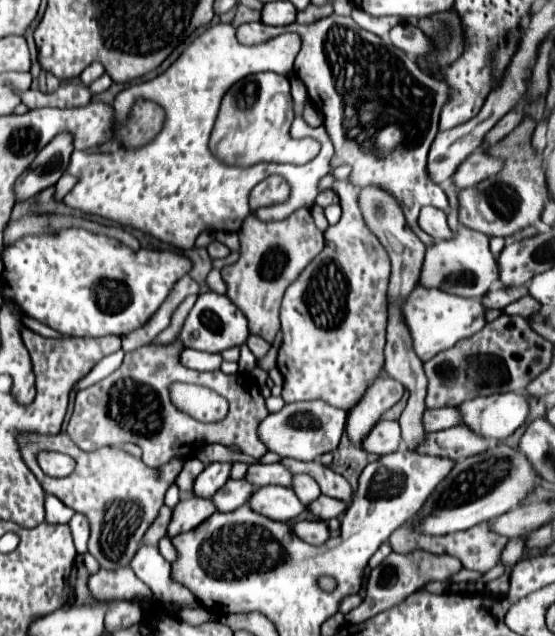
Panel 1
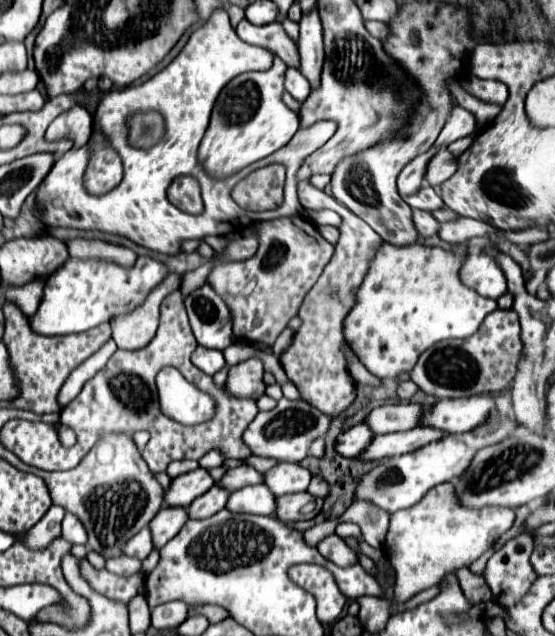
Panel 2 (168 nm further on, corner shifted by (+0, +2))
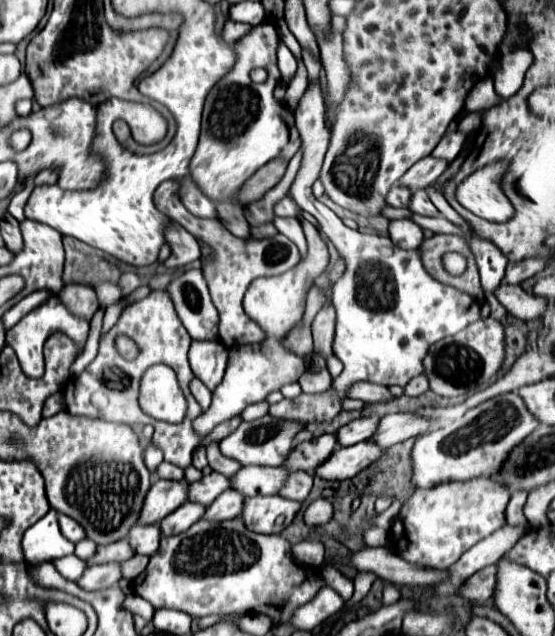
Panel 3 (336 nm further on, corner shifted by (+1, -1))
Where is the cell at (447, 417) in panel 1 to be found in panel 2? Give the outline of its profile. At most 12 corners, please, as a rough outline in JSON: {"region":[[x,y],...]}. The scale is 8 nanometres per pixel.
{"region":[[418,403],[374,407],[364,423],[374,435],[420,425]]}

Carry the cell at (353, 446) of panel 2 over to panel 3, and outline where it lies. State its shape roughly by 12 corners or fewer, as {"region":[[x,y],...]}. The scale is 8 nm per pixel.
{"region":[[335,434],[299,444],[285,466],[313,474],[339,448]]}

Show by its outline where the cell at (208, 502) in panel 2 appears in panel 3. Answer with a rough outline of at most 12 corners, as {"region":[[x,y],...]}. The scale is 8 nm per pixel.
{"region":[[185,502],[161,522],[163,536],[189,530],[207,506]]}

